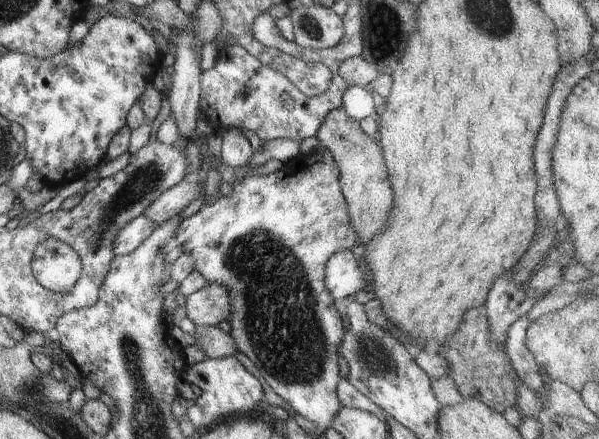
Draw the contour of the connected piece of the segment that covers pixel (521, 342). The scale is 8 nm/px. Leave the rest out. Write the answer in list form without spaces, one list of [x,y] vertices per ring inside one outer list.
[[[524,313],[510,327],[505,343],[505,351],[511,360],[517,375],[532,389],[536,391],[543,389],[544,381],[539,372],[537,360],[527,345],[528,336],[526,331],[529,326],[528,315]]]

